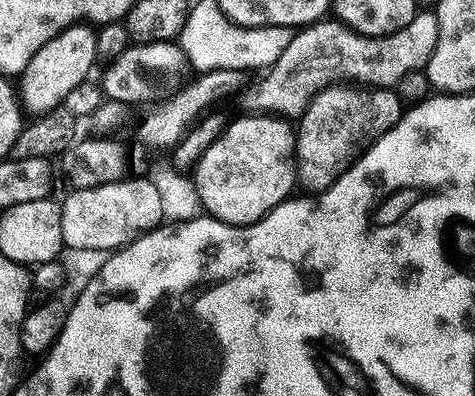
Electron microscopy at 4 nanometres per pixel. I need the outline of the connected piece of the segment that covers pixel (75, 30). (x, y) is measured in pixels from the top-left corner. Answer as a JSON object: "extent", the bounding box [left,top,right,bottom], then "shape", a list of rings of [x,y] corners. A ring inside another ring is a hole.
{"extent":[16,24,98,115],"shape":[[[89,24],[73,25],[56,35],[56,39],[48,39],[48,43],[44,43],[44,47],[28,59],[28,67],[24,67],[17,82],[16,92],[23,110],[27,114],[37,115],[59,108],[65,102],[68,91],[91,76],[90,68],[98,60],[96,32]]]}

